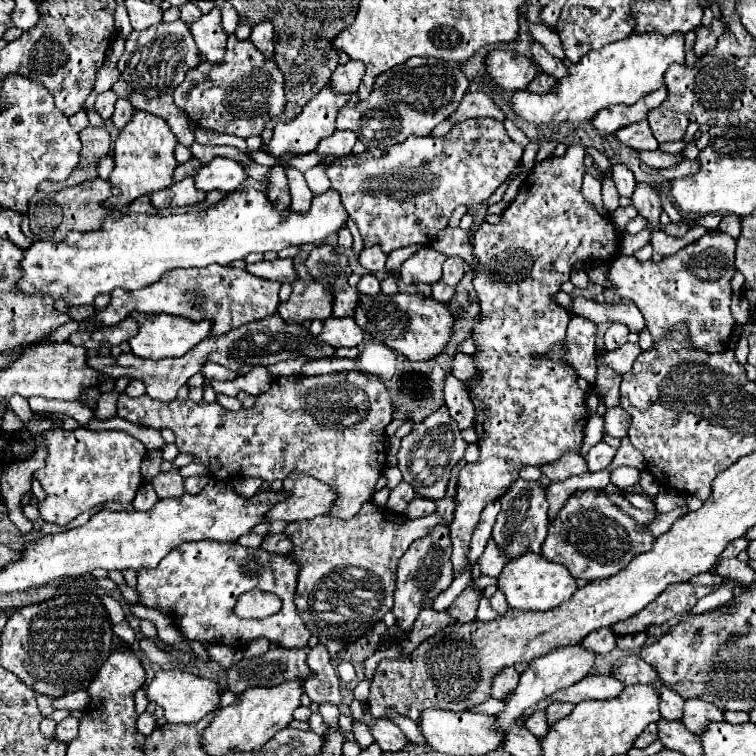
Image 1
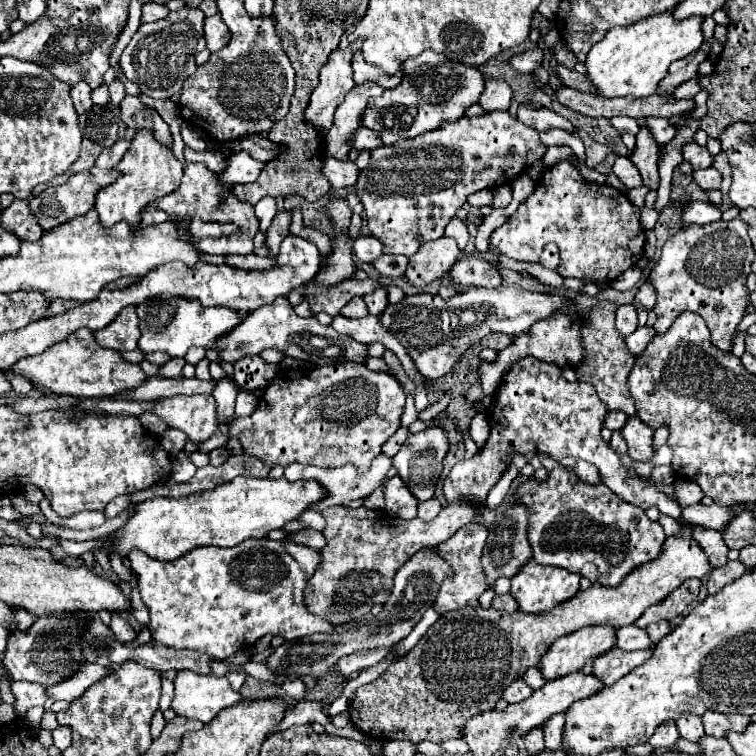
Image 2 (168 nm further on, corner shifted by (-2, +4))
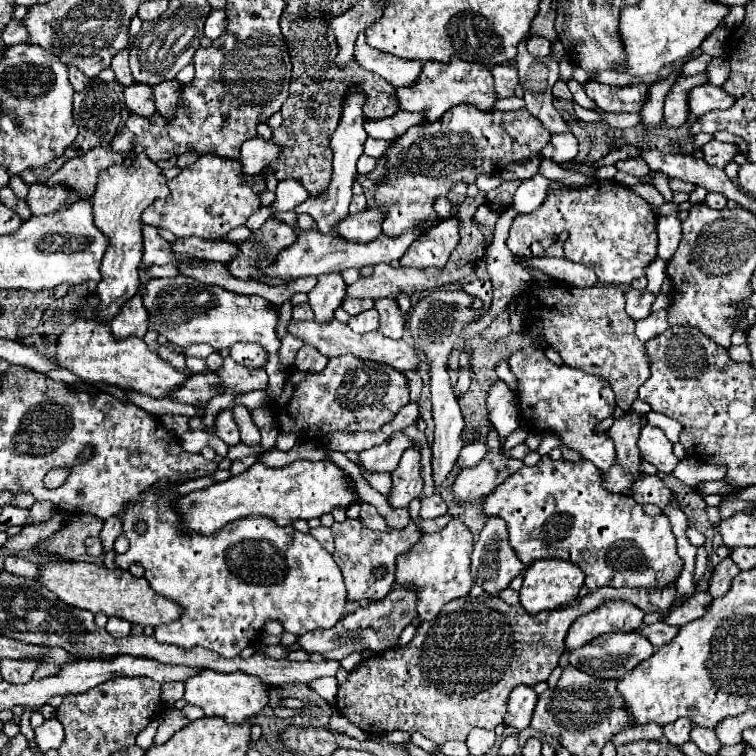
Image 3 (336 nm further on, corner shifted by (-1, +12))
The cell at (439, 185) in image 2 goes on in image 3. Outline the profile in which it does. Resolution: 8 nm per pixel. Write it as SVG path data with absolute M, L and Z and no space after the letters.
M459 104L437 122L411 128L385 154L389 176L379 182L375 194L375 202L389 210L385 212L383 232L387 236L399 236L419 222L437 220L433 202L437 196L447 196L457 180L475 182L479 174L497 174L507 164L541 152L549 144L549 136L549 130L525 108L515 112L481 112L471 104Z

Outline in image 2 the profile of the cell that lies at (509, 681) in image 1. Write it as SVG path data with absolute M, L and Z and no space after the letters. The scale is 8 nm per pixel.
M516 678L516 680L504 690L502 698L504 698L508 704L516 704L516 702L526 700L530 694L532 694L532 688L530 688L522 678Z

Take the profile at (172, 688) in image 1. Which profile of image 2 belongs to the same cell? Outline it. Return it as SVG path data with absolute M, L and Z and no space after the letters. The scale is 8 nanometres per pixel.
M180 670L174 680L174 700L172 710L178 716L194 718L208 724L220 710L242 700L238 692L234 692L226 678L218 678L212 674L196 674L190 670Z

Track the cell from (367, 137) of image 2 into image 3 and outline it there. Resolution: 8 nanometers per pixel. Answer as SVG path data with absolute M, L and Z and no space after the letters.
M397 112L395 116L383 118L383 120L367 120L365 122L365 132L371 138L383 138L383 140L397 140L399 136L403 136L409 128L419 126L425 122L423 114L415 114L415 112Z

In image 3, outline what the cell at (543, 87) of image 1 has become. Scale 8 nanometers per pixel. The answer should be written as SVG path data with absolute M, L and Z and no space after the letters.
M713 84L697 86L689 92L689 108L695 116L703 116L711 110L731 108L733 102L735 102L735 98L731 94L727 94L723 88L713 86Z

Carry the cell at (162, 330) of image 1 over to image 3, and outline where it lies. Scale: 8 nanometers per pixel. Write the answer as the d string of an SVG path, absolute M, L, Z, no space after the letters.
M183 274L175 278L159 278L143 284L143 304L149 312L149 328L157 330L169 344L187 348L191 344L209 344L215 350L231 348L237 342L255 342L267 352L269 386L267 396L277 400L287 382L287 370L279 362L281 340L277 336L279 310L261 296L243 296L221 286L203 284Z

